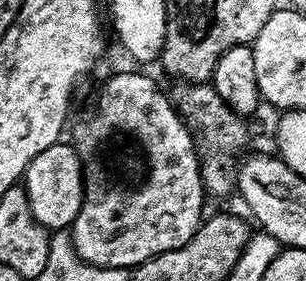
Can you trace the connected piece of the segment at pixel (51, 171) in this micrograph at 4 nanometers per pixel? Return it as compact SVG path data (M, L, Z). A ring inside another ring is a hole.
M60 140L45 148L27 166L27 173L21 182L30 199L31 210L39 223L49 232L63 232L75 221L77 212L81 212L83 203L83 164L74 145Z

